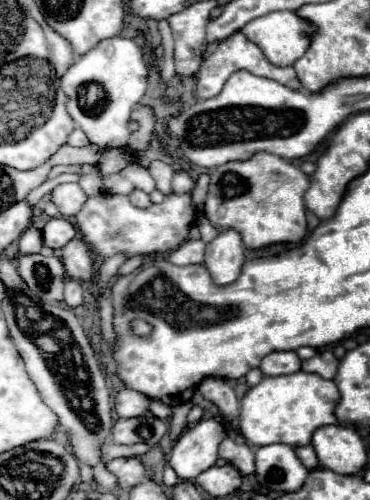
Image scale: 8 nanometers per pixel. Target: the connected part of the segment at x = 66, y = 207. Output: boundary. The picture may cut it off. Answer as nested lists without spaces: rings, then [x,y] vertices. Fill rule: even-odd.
[[[62,183],[52,191],[52,201],[56,203],[62,217],[72,219],[86,203],[88,195],[78,183]]]

